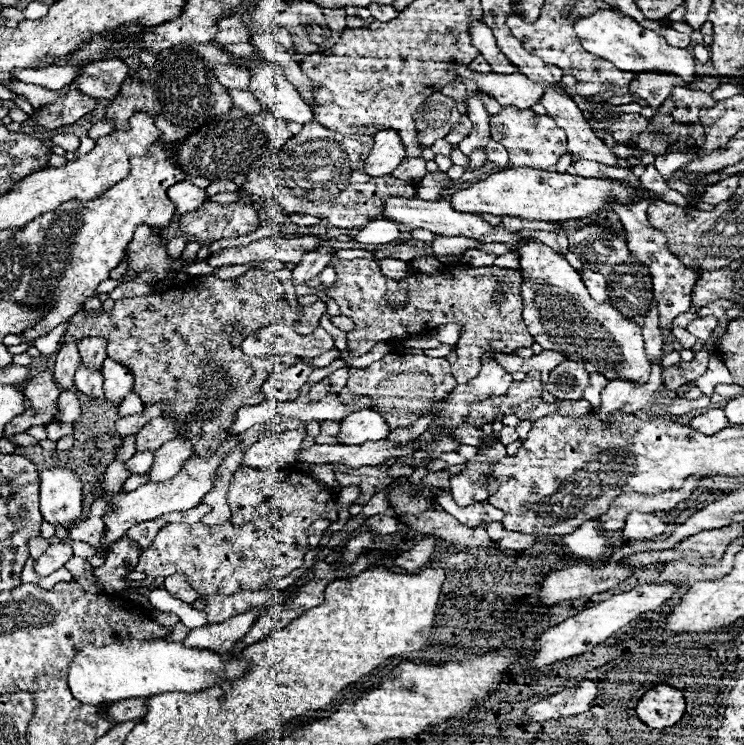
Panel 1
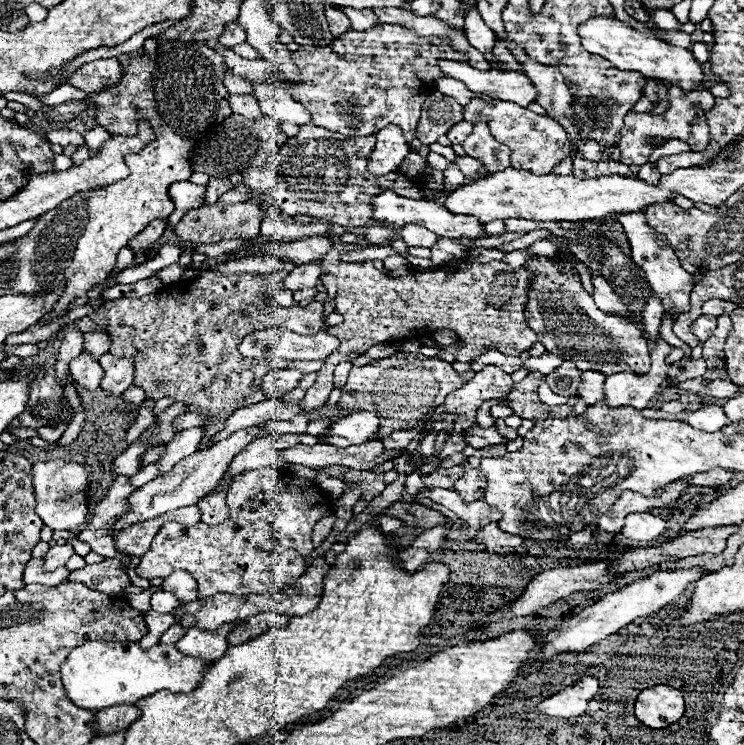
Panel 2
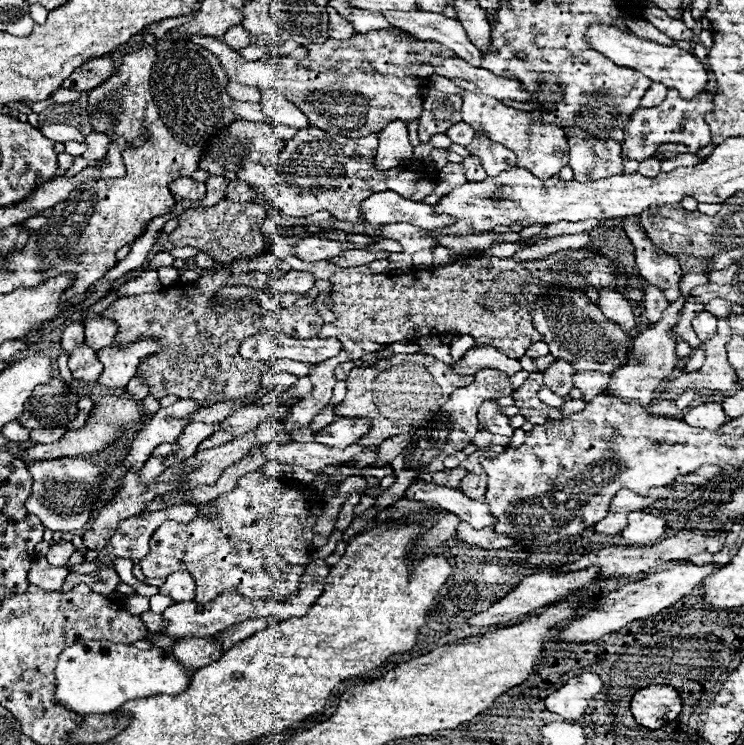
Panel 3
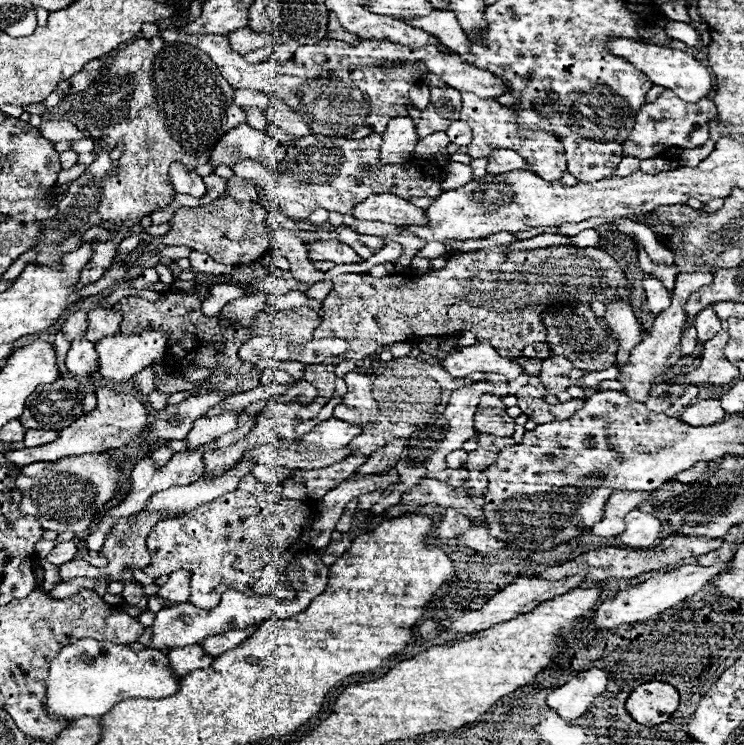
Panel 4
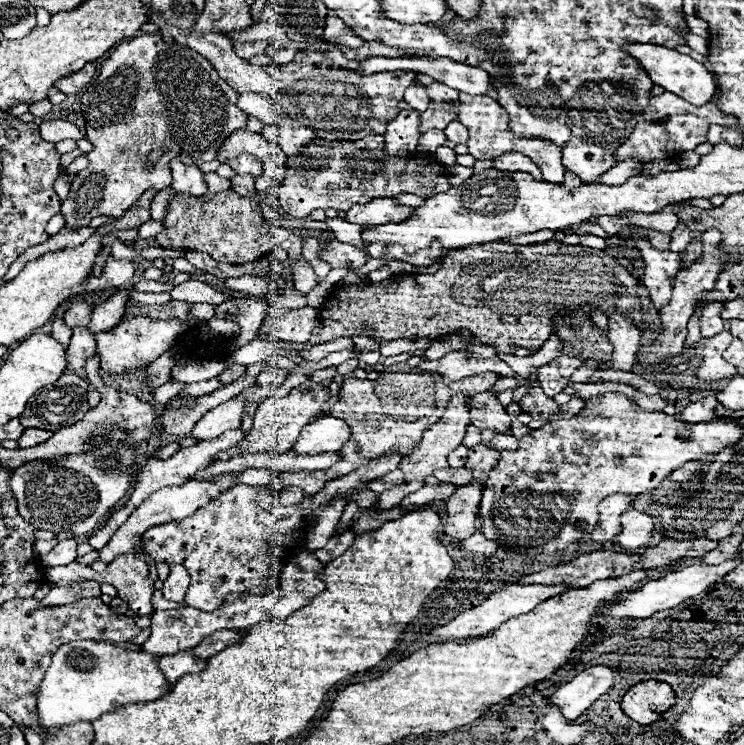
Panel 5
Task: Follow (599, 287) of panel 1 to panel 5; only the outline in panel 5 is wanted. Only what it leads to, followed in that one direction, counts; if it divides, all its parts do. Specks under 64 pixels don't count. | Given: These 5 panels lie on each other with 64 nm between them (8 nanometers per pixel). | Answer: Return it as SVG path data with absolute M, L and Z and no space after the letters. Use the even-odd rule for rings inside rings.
M612 316L610 320L610 342L612 342L612 358L608 362L602 362L600 370L622 370L632 372L636 364L636 352L640 346L640 330L632 326L628 316Z

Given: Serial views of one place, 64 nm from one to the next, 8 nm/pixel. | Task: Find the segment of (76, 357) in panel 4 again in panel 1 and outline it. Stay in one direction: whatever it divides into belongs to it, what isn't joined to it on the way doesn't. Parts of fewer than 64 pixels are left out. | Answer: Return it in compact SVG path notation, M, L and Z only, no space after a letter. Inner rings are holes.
M82 362L78 364L78 370L74 374L74 384L82 394L86 394L90 398L102 398L104 396L102 382L104 382L104 378L102 378L100 370L92 370L90 366L86 366Z

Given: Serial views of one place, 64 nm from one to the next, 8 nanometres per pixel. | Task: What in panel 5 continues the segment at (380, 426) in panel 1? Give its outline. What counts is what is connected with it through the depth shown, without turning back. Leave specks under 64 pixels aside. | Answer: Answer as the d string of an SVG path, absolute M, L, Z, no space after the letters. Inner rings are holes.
M320 416L312 424L308 424L308 434L300 434L294 444L294 452L298 454L322 454L322 452L338 452L350 438L350 428L344 420L334 416Z

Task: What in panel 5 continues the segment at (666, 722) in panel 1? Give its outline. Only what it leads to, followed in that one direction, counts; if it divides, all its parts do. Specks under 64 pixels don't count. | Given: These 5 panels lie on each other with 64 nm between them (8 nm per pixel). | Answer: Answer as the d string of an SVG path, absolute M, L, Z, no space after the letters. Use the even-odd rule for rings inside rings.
M642 680L622 696L622 710L640 724L656 722L674 704L674 690L660 680Z

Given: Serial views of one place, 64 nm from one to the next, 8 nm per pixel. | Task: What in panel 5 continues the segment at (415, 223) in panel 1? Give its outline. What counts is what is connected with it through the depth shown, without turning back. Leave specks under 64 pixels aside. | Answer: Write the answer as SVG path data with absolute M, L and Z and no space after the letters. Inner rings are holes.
M372 198L366 204L356 204L346 212L346 220L352 224L366 226L378 226L386 222L404 222L408 216L412 216L410 206L394 204L394 198Z

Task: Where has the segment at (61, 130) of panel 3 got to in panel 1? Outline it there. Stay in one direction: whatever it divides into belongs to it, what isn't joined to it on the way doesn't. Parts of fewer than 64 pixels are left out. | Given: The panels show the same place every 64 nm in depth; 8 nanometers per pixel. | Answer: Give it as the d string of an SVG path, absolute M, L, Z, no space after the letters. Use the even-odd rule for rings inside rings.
M56 134L52 136L52 142L62 146L66 152L74 152L80 146L80 138L74 134Z

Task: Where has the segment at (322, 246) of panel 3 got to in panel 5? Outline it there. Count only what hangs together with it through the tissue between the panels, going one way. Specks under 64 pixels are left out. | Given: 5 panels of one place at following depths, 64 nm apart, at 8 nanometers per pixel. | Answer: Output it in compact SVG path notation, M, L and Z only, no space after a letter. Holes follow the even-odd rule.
M332 240L326 250L318 252L318 256L324 262L328 262L332 268L348 268L348 270L358 270L370 260L368 252L358 250L356 246L344 244L338 240Z

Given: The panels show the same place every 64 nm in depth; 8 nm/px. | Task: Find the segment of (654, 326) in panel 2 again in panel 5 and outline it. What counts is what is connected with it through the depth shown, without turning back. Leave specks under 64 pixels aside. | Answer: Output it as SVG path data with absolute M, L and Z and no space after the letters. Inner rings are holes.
M638 240L636 246L642 250L642 258L646 262L644 286L650 292L654 308L660 310L670 300L674 278L682 270L682 256L680 252L670 252L670 250L660 252L642 240Z

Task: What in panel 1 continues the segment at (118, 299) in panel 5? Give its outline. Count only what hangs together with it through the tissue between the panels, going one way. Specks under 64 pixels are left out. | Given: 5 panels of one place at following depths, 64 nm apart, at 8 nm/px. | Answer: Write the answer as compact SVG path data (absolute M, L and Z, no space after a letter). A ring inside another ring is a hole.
M94 336L82 338L78 344L78 350L80 350L84 364L92 366L94 370L102 368L102 362L106 358L106 340L104 338L94 338Z

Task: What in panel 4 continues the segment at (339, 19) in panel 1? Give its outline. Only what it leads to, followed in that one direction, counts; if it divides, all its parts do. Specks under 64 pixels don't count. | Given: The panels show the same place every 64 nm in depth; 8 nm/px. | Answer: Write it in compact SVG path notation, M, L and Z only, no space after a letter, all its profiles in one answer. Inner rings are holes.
M330 12L330 20L328 20L328 30L326 30L326 38L332 38L332 40L342 40L342 42L350 42L350 44L354 44L354 42L360 42L360 38L358 36L354 36L354 34L350 34L340 22L338 22L338 18L336 18L336 14L334 12Z

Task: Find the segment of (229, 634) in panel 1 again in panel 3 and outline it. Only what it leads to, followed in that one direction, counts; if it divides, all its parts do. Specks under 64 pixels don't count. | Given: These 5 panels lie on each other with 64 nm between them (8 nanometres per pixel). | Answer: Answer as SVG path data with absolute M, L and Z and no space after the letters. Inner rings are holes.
M188 638L172 646L172 654L186 670L198 670L216 662L222 652L216 638Z

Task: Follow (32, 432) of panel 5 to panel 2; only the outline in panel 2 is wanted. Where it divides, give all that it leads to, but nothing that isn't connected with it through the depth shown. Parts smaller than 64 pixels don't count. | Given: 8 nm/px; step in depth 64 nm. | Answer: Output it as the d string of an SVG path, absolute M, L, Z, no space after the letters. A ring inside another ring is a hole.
M58 424L58 426L54 426L54 428L44 426L44 428L40 428L40 430L38 430L38 438L42 438L44 442L54 444L54 442L58 442L58 440L60 440L60 436L64 434L64 430L66 430L66 424Z

